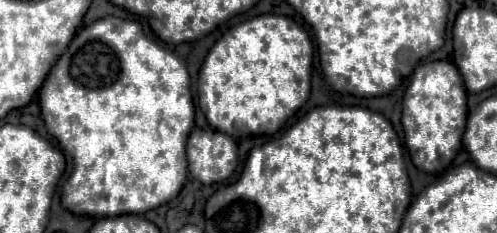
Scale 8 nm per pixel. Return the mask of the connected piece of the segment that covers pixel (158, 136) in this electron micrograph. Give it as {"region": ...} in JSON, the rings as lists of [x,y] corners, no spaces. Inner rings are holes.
{"region":[[[105,16],[83,30],[77,32],[65,54],[57,60],[53,70],[49,72],[45,84],[38,92],[38,101],[41,104],[41,116],[45,120],[47,132],[55,136],[63,148],[65,154],[73,158],[73,174],[69,176],[65,190],[63,190],[63,206],[73,214],[89,214],[89,216],[121,216],[121,214],[143,214],[147,210],[153,210],[157,206],[167,204],[173,200],[187,180],[187,156],[185,156],[185,144],[187,136],[193,128],[193,98],[191,98],[191,84],[189,84],[189,72],[183,66],[183,62],[171,54],[169,50],[159,44],[147,34],[143,34],[143,28],[135,20],[123,20],[117,16]]]}

